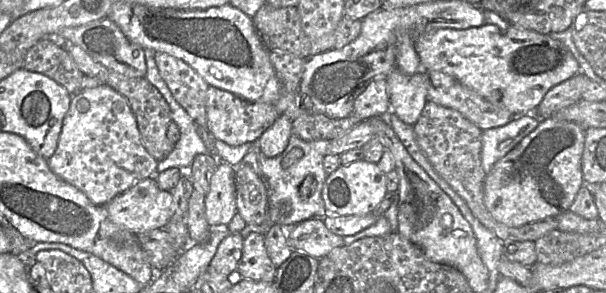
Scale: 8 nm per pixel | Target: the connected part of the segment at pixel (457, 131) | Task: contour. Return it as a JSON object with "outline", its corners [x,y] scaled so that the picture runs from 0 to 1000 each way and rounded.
{"outline":[[[705,345],[682,444],[693,509],[718,584],[769,689],[784,744],[832,829],[858,823],[883,829],[889,812],[919,785],[919,744],[903,744],[855,775],[840,775],[815,747],[799,693],[799,621],[804,594],[794,553],[795,444],[756,379]]]}

